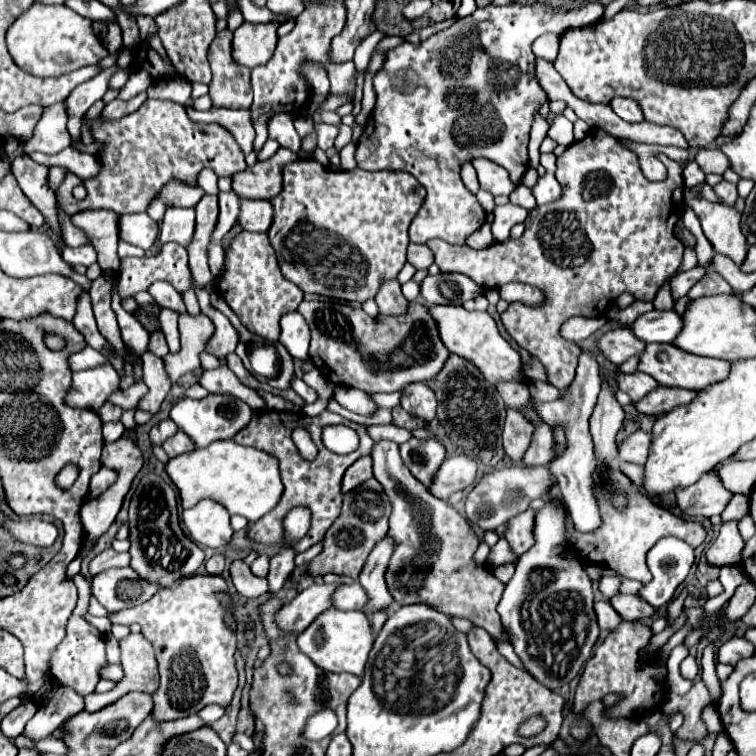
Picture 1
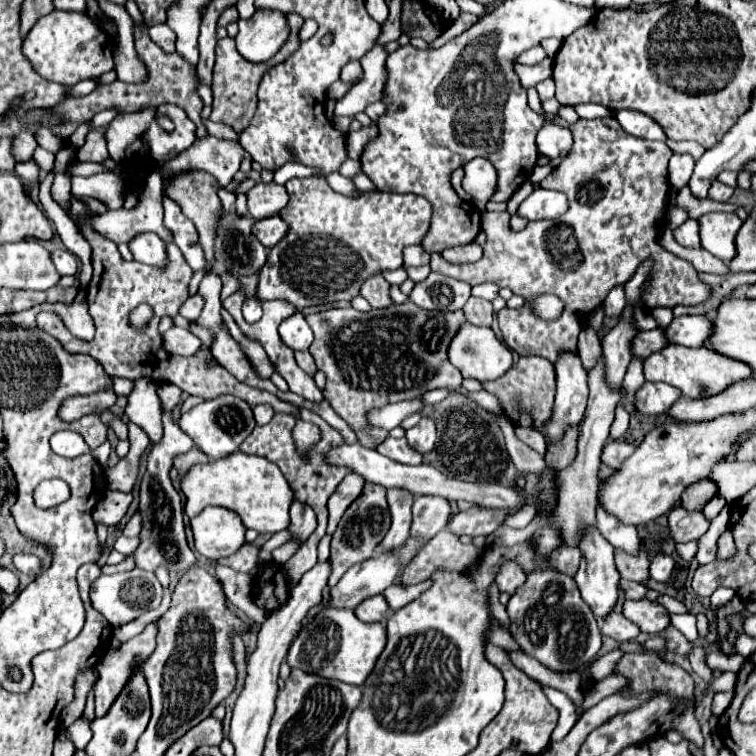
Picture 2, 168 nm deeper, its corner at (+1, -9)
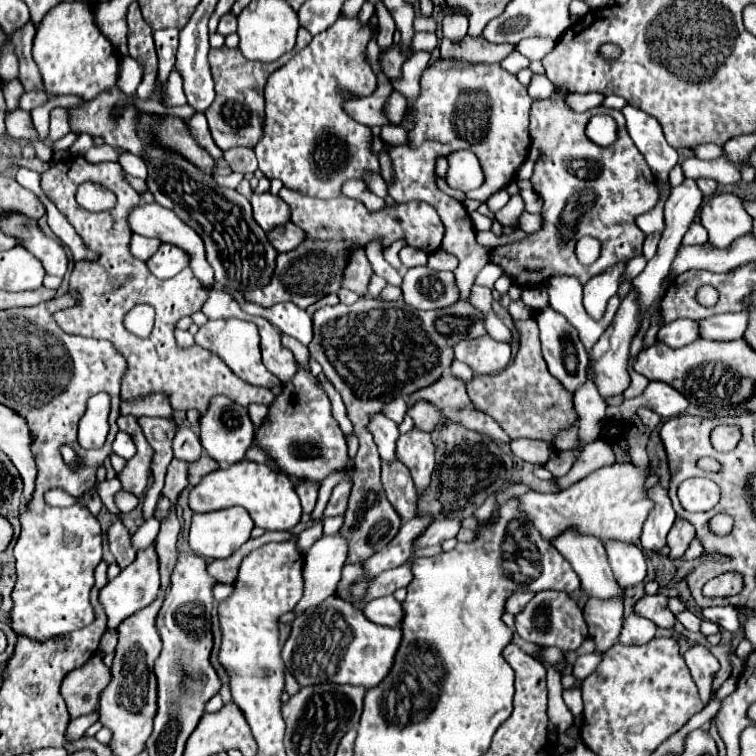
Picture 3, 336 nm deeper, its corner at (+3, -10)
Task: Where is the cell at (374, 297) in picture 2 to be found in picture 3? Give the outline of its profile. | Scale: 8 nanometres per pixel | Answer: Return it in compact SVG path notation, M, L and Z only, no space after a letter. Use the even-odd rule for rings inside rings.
M355 246L355 250L351 250L351 258L347 258L347 270L343 270L343 288L349 288L363 296L367 292L371 274L373 270L365 256L365 248Z

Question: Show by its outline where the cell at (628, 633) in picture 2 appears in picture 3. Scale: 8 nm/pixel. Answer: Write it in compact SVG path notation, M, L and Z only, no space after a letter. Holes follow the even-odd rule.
M631 614L631 616L625 618L619 642L625 644L625 646L647 644L655 636L655 632L657 632L657 626L651 620L637 616L637 614Z

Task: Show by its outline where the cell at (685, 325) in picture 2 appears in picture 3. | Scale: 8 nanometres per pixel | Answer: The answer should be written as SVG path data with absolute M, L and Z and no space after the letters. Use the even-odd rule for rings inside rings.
M747 312L717 314L717 316L701 320L699 324L701 324L701 338L735 340L735 338L743 338L749 324L749 314Z

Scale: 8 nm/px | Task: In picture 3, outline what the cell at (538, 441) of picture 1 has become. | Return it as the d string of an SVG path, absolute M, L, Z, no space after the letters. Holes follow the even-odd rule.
M443 372L443 376L435 380L431 386L417 390L417 394L411 394L409 404L415 400L429 400L437 404L447 418L461 422L465 428L473 432L493 436L507 444L511 442L511 438L501 430L501 426L489 414L483 414L469 402L463 380L455 378L451 372Z

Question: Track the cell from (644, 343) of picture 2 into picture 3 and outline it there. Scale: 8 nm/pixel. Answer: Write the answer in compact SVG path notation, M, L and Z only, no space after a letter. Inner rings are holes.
M675 320L671 324L665 324L661 326L659 330L659 336L657 336L661 342L665 342L667 346L671 348L681 348L681 346L687 346L695 340L701 338L701 330L699 330L699 322L697 320Z

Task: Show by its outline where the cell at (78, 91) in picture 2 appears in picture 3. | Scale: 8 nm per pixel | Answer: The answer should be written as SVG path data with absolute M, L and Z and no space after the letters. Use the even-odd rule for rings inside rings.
M25 92L25 94L23 94L23 98L19 100L19 108L21 108L21 110L31 112L33 108L43 106L45 98L49 98L49 94L47 94L47 92Z

